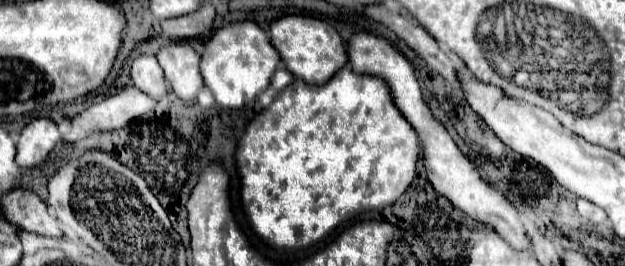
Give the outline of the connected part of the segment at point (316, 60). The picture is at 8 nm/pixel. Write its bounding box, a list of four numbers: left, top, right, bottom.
[271,16,349,86]

